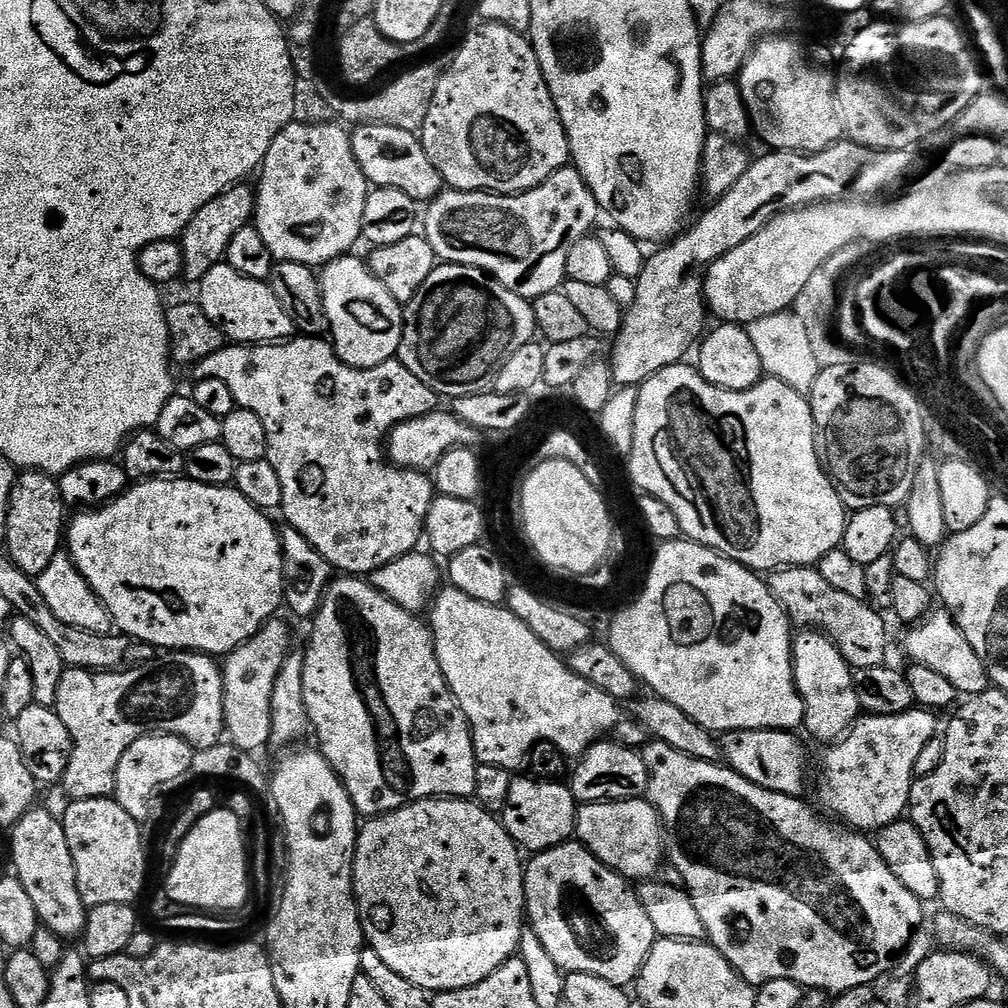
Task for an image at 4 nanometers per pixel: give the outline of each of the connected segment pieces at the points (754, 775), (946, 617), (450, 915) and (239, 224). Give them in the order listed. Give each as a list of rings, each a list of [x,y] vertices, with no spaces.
[[[763,728],[762,730],[734,730],[719,737],[723,763],[742,778],[771,792],[797,798],[804,792],[804,748],[792,730]]]
[[[947,610],[933,611],[925,616],[922,622],[909,627],[907,631],[904,652],[912,664],[930,666],[930,670],[942,674],[942,678],[947,678],[956,687],[957,693],[965,697],[971,698],[988,691],[990,681],[982,658],[974,654],[974,646],[966,642],[966,634],[962,634],[962,630]]]
[[[437,798],[435,800],[419,800],[413,804],[407,804],[405,808],[399,808],[393,812],[387,812],[384,816],[374,816],[367,821],[368,824],[359,829],[356,838],[356,857],[354,858],[354,866],[352,867],[352,886],[356,894],[356,906],[360,910],[360,924],[364,927],[364,938],[367,947],[378,950],[378,958],[382,958],[382,962],[386,962],[386,966],[390,966],[390,970],[394,970],[394,974],[402,974],[402,978],[410,978],[410,982],[414,982],[414,986],[422,986],[430,994],[437,992],[457,992],[463,988],[470,986],[478,986],[478,982],[482,982],[486,978],[490,978],[490,974],[494,974],[494,970],[498,970],[503,964],[513,959],[517,955],[520,947],[520,939],[526,927],[526,909],[524,906],[524,869],[525,865],[520,864],[521,849],[510,838],[510,834],[504,828],[503,823],[493,813],[487,812],[486,809],[480,807],[479,804],[468,798]]]
[[[239,184],[228,188],[216,199],[212,199],[186,225],[179,237],[180,249],[184,255],[185,281],[198,282],[210,274],[215,264],[221,263],[228,251],[230,239],[238,230],[247,227],[255,215],[255,191],[246,184]]]

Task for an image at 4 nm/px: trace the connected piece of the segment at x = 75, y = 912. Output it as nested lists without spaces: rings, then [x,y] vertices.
[[[34,806],[24,817],[13,824],[10,829],[12,835],[12,864],[16,867],[15,879],[22,882],[22,890],[26,890],[26,895],[30,902],[34,902],[34,910],[38,914],[43,927],[54,930],[66,942],[72,939],[83,937],[88,909],[82,902],[82,894],[78,894],[78,874],[74,874],[74,858],[70,858],[70,846],[66,842],[66,830],[61,817],[52,812],[47,812],[41,806]]]

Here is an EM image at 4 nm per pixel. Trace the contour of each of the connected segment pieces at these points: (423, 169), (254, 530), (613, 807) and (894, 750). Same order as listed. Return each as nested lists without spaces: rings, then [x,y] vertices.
[[[362,124],[351,129],[352,153],[358,158],[358,166],[362,166],[362,174],[369,185],[378,188],[402,190],[402,194],[410,194],[417,202],[431,202],[440,195],[445,182],[438,174],[434,162],[424,149],[419,135],[410,130],[398,130],[398,126],[382,126],[381,124]]]
[[[165,478],[163,480],[141,480],[125,488],[121,496],[101,504],[95,510],[80,510],[71,517],[66,528],[66,552],[76,563],[82,578],[98,594],[98,598],[112,615],[112,623],[133,641],[151,646],[156,650],[173,652],[203,652],[206,656],[223,658],[233,652],[239,644],[246,642],[255,632],[259,632],[284,604],[284,559],[277,525],[268,521],[269,517],[255,508],[235,486],[206,486],[187,478]]]
[[[644,798],[580,804],[576,814],[575,835],[579,843],[590,849],[607,868],[612,868],[629,882],[653,879],[666,856],[660,815],[655,806]]]
[[[919,706],[902,714],[861,715],[849,728],[848,735],[829,747],[832,749],[820,764],[823,811],[829,817],[837,816],[832,818],[861,834],[875,834],[901,819],[908,811],[918,754],[926,750],[931,740],[937,739],[936,720],[937,713]]]

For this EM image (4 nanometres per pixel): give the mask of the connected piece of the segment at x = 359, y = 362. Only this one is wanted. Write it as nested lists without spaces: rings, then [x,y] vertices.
[[[356,254],[339,256],[323,265],[318,279],[330,343],[343,364],[352,368],[373,368],[399,353],[404,333],[404,308],[394,294],[378,282],[363,259],[359,260]]]

